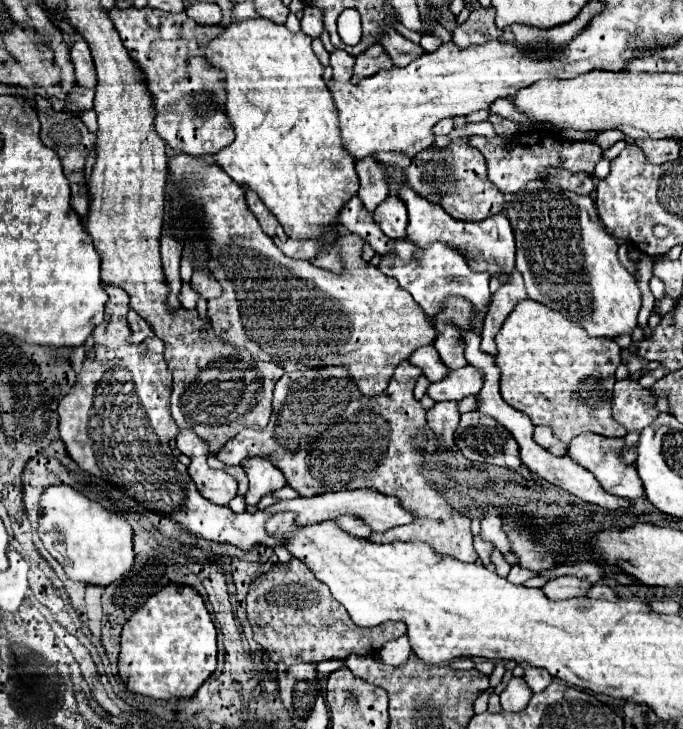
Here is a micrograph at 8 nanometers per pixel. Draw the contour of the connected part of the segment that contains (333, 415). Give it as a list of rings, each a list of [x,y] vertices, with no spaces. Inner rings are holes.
[[[318,368],[308,372],[288,372],[284,374],[274,388],[272,398],[272,416],[264,430],[242,430],[238,436],[228,440],[216,458],[224,464],[240,464],[246,458],[268,458],[286,478],[286,484],[292,486],[300,496],[318,496],[324,492],[338,492],[338,490],[358,490],[358,488],[372,488],[384,496],[396,496],[404,510],[412,512],[416,518],[408,526],[396,526],[388,532],[374,532],[368,536],[372,542],[426,542],[436,552],[458,558],[462,562],[476,562],[478,554],[472,546],[472,532],[470,532],[470,518],[446,500],[442,490],[430,486],[430,482],[422,474],[424,454],[420,446],[424,446],[426,434],[426,410],[414,398],[414,386],[418,378],[396,378],[392,376],[386,392],[376,398],[360,396],[354,382],[332,382],[326,384],[326,370],[334,368]]]

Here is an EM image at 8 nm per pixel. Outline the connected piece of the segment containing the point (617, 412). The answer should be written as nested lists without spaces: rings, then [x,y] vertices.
[[[616,382],[612,396],[612,418],[622,424],[628,432],[644,430],[658,410],[654,408],[654,398],[648,388],[642,388],[638,382]]]

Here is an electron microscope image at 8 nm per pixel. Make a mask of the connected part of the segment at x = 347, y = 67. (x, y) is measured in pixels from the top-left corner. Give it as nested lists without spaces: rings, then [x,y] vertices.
[[[332,50],[330,52],[330,66],[334,70],[334,78],[336,80],[350,80],[352,76],[352,64],[354,64],[354,58],[342,50]]]

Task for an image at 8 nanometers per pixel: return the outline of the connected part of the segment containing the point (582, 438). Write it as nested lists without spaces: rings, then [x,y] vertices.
[[[588,432],[588,434],[580,434],[580,436],[572,438],[570,444],[568,444],[568,452],[566,454],[572,456],[572,460],[576,460],[588,472],[592,472],[596,476],[596,480],[600,482],[600,486],[608,494],[634,500],[634,498],[644,496],[644,488],[642,488],[642,480],[640,480],[636,468],[624,464],[624,460],[618,456],[618,452],[620,452],[622,446],[624,446],[622,438],[606,438],[606,436],[598,436],[598,434]]]

